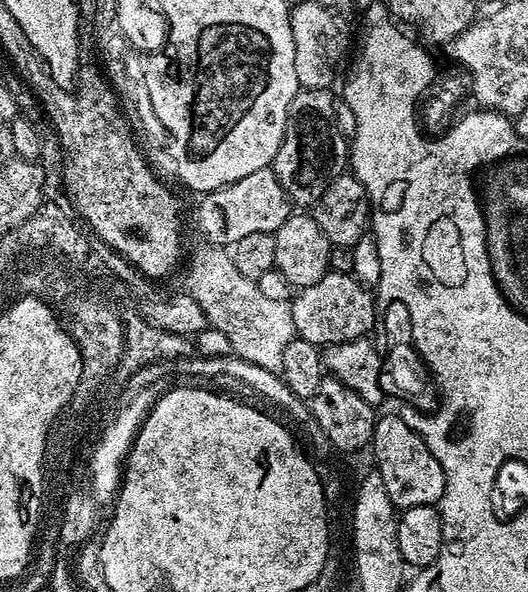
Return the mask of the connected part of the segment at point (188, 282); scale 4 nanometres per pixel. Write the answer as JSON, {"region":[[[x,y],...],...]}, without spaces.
{"region":[[[201,244],[194,252],[183,286],[206,314],[208,325],[223,332],[230,340],[234,355],[280,375],[283,352],[295,336],[288,301],[280,302],[263,296],[256,281],[243,276],[222,247],[208,244]]]}

